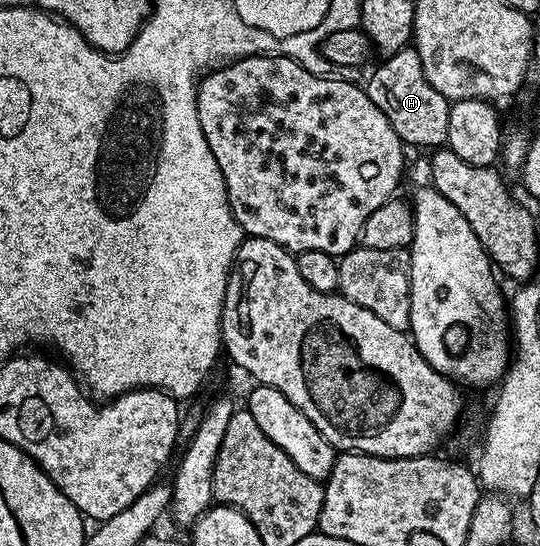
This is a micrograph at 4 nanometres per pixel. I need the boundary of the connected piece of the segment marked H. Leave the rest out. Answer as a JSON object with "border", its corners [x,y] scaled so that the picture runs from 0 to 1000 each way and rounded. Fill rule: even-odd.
{"border":[[[756,84],[715,104],[711,117],[676,152],[680,178],[720,216],[720,231],[739,247],[748,266],[770,264],[776,271],[806,275],[826,266],[831,245],[835,190],[802,158],[794,158],[776,101]]]}

